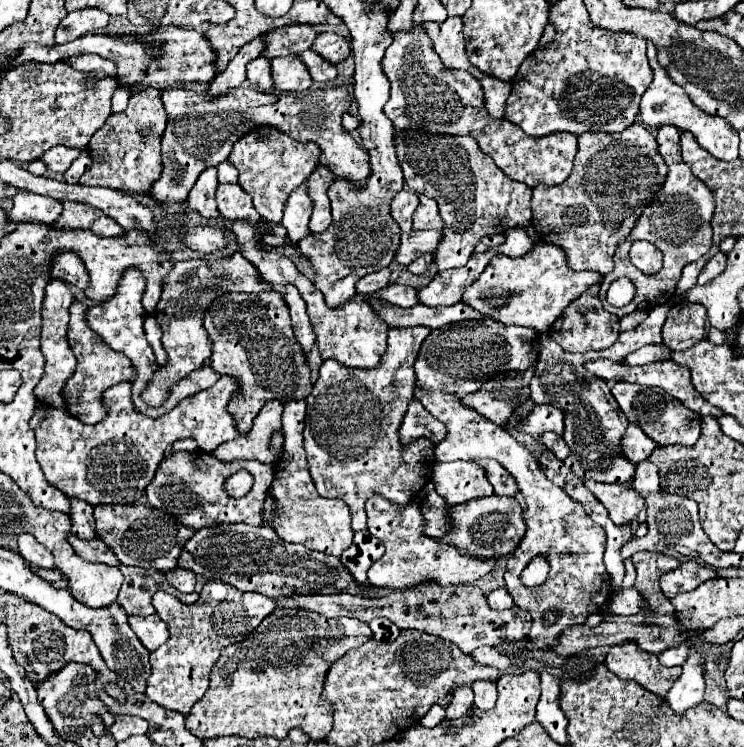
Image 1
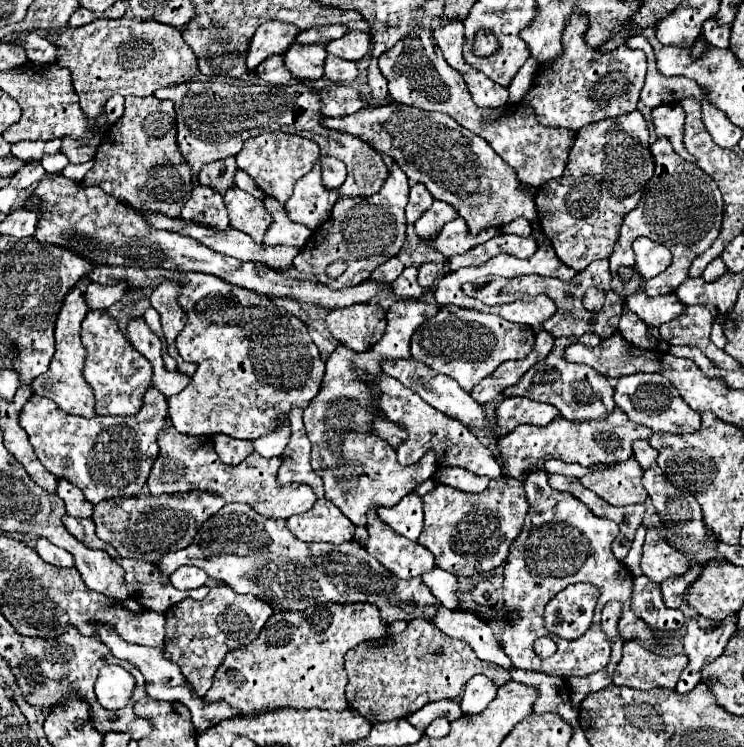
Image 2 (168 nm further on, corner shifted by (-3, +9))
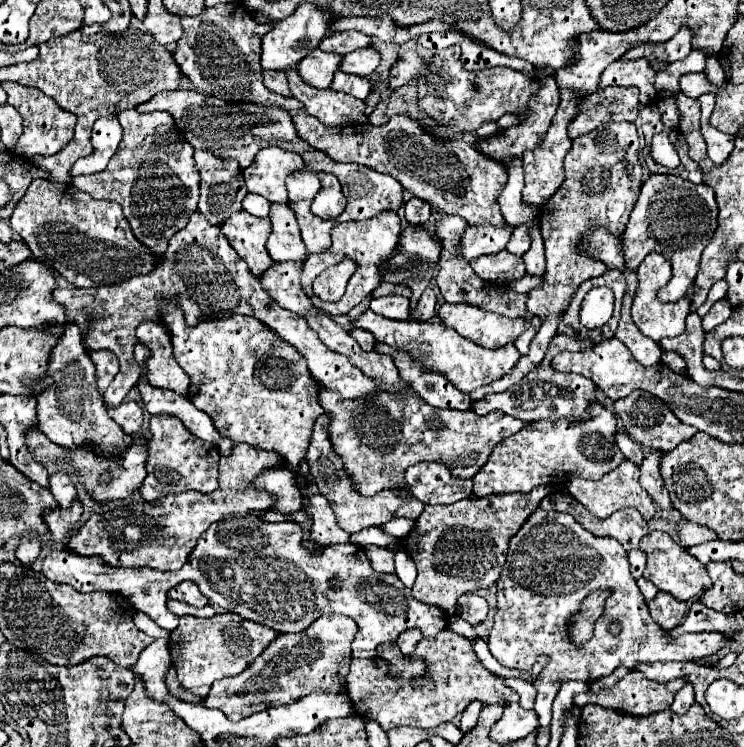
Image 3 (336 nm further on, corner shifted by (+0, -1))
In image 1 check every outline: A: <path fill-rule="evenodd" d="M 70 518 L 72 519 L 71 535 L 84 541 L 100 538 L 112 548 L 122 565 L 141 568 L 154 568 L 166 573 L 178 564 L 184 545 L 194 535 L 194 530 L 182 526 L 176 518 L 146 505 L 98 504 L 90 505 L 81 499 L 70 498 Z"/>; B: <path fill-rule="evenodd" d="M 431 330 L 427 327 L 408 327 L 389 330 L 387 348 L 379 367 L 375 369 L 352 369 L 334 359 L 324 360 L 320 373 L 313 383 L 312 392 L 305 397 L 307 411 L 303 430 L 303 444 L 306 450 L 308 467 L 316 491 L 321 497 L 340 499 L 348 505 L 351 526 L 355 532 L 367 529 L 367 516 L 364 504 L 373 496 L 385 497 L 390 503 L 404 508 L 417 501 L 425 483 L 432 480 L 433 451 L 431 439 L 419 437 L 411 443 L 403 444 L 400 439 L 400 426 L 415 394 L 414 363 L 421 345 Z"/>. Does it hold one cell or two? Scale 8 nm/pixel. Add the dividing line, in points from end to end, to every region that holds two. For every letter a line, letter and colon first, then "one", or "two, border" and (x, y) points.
A: two, border (93, 506), (92, 512), (95, 519), (95, 533), (97, 537)
B: one

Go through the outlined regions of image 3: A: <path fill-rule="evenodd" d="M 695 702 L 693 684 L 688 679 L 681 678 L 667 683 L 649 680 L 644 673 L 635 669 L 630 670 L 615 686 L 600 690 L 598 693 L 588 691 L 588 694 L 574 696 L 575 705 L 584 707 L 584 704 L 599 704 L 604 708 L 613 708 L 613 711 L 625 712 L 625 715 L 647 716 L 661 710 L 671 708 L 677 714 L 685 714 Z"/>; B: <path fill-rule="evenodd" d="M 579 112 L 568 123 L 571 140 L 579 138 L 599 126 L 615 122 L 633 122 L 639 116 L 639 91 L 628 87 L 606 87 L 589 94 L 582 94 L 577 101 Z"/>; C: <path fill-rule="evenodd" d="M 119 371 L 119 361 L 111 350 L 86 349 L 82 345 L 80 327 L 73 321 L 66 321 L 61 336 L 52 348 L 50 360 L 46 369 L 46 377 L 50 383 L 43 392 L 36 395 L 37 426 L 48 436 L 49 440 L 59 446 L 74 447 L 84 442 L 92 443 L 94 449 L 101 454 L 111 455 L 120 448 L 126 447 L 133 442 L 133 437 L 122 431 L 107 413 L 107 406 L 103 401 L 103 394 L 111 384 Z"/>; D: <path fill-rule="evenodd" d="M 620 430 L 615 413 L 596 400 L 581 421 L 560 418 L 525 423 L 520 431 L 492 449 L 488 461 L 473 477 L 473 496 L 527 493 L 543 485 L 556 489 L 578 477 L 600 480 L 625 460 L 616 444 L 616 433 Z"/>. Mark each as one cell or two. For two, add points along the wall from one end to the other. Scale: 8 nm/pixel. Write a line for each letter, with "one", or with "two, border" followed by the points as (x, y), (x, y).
A: two, border (688, 683), (675, 694), (670, 707)
B: one
C: two, border (87, 349), (94, 367), (96, 389), (102, 395)
D: one

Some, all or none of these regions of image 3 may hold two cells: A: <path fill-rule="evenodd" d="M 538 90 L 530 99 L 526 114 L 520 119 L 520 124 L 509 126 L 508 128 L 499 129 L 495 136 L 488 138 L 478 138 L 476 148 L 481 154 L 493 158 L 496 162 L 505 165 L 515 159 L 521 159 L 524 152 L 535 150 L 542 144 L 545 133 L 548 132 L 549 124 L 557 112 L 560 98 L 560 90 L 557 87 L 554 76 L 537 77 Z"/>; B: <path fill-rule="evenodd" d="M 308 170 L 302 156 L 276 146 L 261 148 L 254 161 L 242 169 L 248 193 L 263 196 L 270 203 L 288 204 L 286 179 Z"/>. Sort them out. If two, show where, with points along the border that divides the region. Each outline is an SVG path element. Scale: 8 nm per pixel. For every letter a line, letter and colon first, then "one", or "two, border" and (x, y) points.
A: one
B: one

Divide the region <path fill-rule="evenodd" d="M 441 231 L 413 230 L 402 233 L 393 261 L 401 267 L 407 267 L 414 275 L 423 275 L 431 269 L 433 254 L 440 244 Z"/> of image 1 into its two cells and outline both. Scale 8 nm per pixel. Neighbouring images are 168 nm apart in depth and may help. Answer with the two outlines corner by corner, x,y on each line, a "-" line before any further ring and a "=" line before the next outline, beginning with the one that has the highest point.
413,230
402,233
396,254
393,254
393,261
397,261
401,267
407,267
412,260
425,252
435,254
440,240
441,231
437,230
=
425,252
424,255
419,255
416,259
412,260
412,263
407,265
407,269
414,275
423,275
426,271
431,269
432,262
433,253

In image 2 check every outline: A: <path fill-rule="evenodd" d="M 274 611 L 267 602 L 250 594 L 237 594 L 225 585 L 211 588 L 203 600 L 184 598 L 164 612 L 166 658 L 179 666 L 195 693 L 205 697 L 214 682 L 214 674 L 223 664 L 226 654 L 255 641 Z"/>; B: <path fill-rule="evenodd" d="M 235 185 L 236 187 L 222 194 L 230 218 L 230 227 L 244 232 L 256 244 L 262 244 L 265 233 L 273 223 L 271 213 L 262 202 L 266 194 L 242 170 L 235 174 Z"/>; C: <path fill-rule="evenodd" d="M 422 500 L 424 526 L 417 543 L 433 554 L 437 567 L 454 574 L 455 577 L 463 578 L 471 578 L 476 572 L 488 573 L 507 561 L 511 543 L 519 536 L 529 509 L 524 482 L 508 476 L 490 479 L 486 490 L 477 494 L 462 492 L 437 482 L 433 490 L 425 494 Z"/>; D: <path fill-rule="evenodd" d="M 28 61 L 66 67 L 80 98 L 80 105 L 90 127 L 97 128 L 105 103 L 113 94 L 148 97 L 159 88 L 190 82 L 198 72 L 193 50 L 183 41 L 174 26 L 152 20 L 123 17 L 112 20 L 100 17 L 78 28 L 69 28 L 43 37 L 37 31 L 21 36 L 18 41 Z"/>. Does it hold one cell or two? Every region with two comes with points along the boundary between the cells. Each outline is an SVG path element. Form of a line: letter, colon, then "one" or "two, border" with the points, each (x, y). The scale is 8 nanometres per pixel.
A: one
B: two, border (236, 187), (249, 193), (262, 200)
C: one
D: two, border (43, 37), (57, 50), (54, 63)

